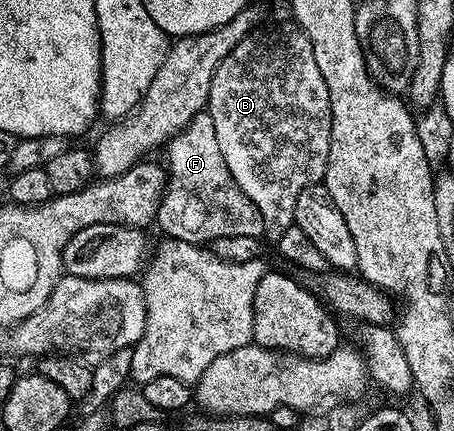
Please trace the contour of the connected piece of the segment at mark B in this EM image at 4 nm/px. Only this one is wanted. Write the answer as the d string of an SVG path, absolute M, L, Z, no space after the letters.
M287 21L274 29L259 28L242 38L216 67L207 111L212 117L216 141L228 171L244 195L256 205L264 223L265 240L276 245L294 224L296 200L300 193L325 180L331 147L331 101L307 35L297 24Z

